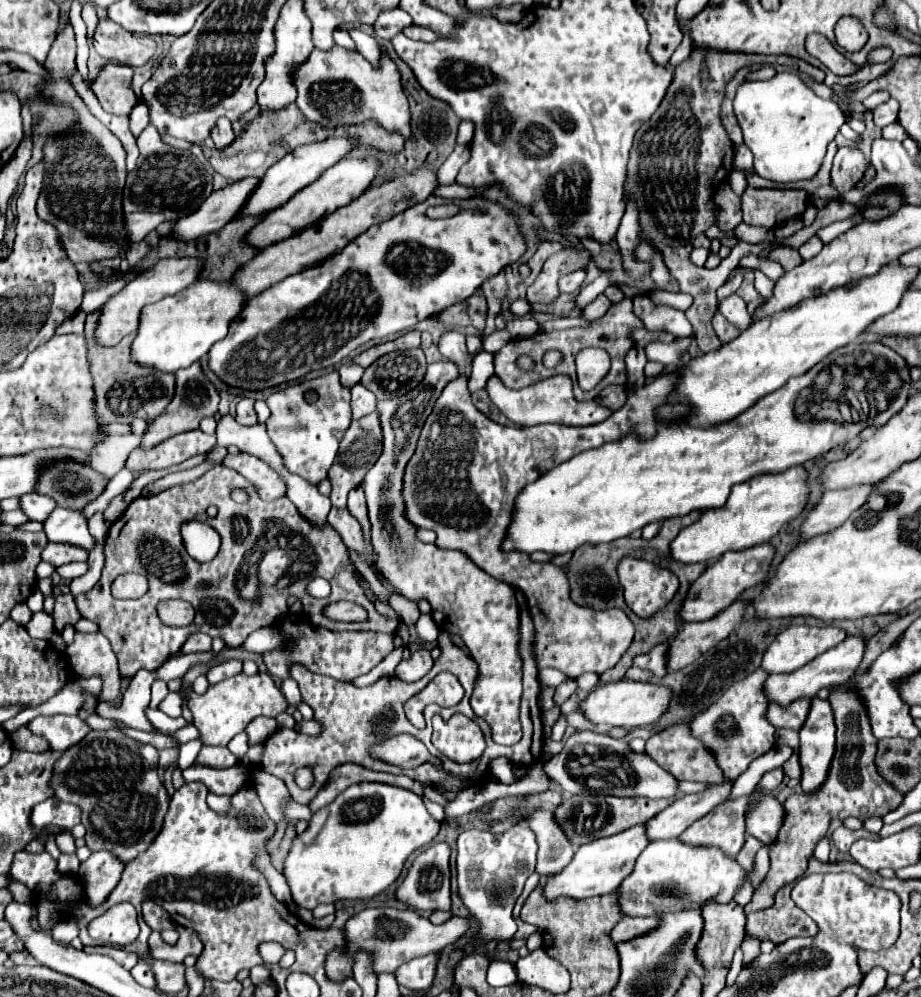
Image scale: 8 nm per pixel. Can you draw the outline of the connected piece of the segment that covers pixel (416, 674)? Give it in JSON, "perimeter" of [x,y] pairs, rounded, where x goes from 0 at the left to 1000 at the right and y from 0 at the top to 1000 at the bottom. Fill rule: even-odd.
{"perimeter":[[[453,651],[446,655],[444,661],[438,661],[431,667],[429,679],[438,681],[438,683],[455,683],[459,677],[464,677],[468,667],[470,667],[470,659],[468,659],[466,651]]]}

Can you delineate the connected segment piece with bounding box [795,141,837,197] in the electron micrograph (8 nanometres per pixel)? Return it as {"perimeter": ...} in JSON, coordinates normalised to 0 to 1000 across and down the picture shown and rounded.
{"perimeter":[[[904,141],[904,143],[900,143],[898,157],[896,157],[896,163],[894,163],[891,172],[883,180],[878,180],[878,182],[865,182],[863,190],[874,190],[881,198],[909,198],[909,192],[902,186],[902,176],[900,176],[907,151],[909,151],[909,145]]]}

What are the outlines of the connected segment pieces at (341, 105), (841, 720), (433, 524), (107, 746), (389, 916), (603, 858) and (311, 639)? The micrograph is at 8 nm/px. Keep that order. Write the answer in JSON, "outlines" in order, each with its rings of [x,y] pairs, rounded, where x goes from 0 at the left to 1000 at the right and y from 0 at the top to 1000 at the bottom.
{"outlines":[[[[366,45],[357,51],[340,49],[336,59],[318,71],[318,83],[322,89],[322,107],[336,121],[344,121],[353,127],[364,127],[370,123],[409,119],[418,129],[435,131],[440,139],[446,137],[446,113],[442,97],[438,93],[435,75],[416,45],[412,67],[405,67],[392,53],[377,51]]],[[[907,693],[900,697],[900,705],[907,715],[909,725],[909,755],[904,759],[904,767],[896,787],[883,795],[861,795],[852,803],[852,825],[846,834],[841,846],[835,848],[835,876],[813,908],[809,908],[809,918],[833,912],[841,906],[841,896],[855,886],[863,886],[876,874],[876,866],[883,860],[887,846],[898,838],[902,821],[920,821],[931,819],[935,823],[944,819],[961,819],[965,813],[974,811],[980,803],[980,795],[972,793],[954,775],[948,765],[952,755],[952,741],[946,735],[946,727],[941,715],[933,701],[924,693]]],[[[720,374],[716,378],[701,379],[700,386],[694,390],[683,391],[679,406],[668,412],[661,420],[650,426],[642,428],[616,428],[616,426],[581,426],[581,428],[548,428],[531,418],[527,418],[511,402],[511,394],[507,390],[507,378],[496,378],[494,382],[485,384],[479,398],[474,400],[468,416],[464,418],[457,438],[453,442],[453,450],[444,460],[438,476],[438,503],[442,505],[442,521],[451,525],[453,531],[468,531],[474,535],[472,547],[477,551],[496,551],[503,553],[520,571],[535,577],[540,583],[548,583],[570,595],[574,605],[577,619],[581,623],[581,661],[583,669],[603,669],[613,677],[626,681],[633,675],[655,675],[670,667],[674,657],[687,643],[689,629],[683,619],[674,611],[655,611],[646,613],[642,609],[624,607],[618,593],[616,569],[607,569],[600,565],[581,565],[577,563],[574,555],[566,553],[546,553],[546,541],[550,537],[550,529],[557,521],[559,498],[572,484],[583,482],[587,476],[598,472],[600,468],[618,462],[620,458],[653,448],[655,444],[670,442],[679,434],[688,433],[697,441],[707,440],[711,436],[711,422],[709,412],[711,408],[724,404],[729,388],[729,374]]],[[[99,733],[90,741],[90,745],[84,745],[68,755],[64,765],[60,767],[55,787],[60,789],[62,801],[81,805],[90,811],[90,827],[94,831],[92,844],[101,856],[114,852],[131,862],[131,866],[140,866],[151,856],[160,854],[160,850],[168,844],[168,838],[173,838],[183,809],[183,797],[170,777],[170,763],[173,755],[166,747],[157,747],[134,735],[121,733]]],[[[396,912],[385,916],[377,926],[375,926],[375,942],[377,942],[377,956],[370,954],[362,954],[355,960],[355,978],[362,984],[372,984],[377,980],[383,978],[381,970],[383,970],[383,960],[390,952],[403,954],[405,956],[405,972],[407,976],[427,976],[431,974],[438,966],[464,958],[464,956],[472,956],[479,954],[481,950],[494,946],[496,942],[501,942],[507,934],[509,934],[509,922],[503,920],[490,920],[485,926],[481,928],[470,928],[466,922],[459,922],[453,914],[446,912]]],[[[696,825],[676,836],[646,842],[646,844],[629,850],[626,856],[622,858],[620,866],[609,876],[605,876],[596,882],[596,886],[592,890],[592,900],[605,902],[605,900],[613,898],[613,900],[622,900],[622,902],[635,902],[635,900],[666,896],[668,890],[672,890],[672,886],[676,886],[676,882],[681,878],[685,878],[685,874],[689,870],[689,862],[696,858],[696,854],[705,846],[707,844],[700,836],[700,825]]],[[[312,615],[299,627],[299,631],[307,637],[307,645],[301,651],[288,653],[286,663],[290,673],[301,681],[314,681],[314,669],[318,665],[327,665],[344,677],[357,677],[366,683],[381,683],[401,675],[429,651],[427,637],[405,633],[355,633],[351,629],[338,627],[331,615]]]]}

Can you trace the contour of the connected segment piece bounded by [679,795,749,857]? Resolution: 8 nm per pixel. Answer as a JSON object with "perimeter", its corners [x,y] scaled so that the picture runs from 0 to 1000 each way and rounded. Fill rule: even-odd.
{"perimeter":[[[800,799],[783,805],[779,811],[768,815],[763,821],[755,823],[737,842],[752,848],[776,848],[792,860],[800,860],[809,848],[809,817],[813,809],[813,799]]]}

